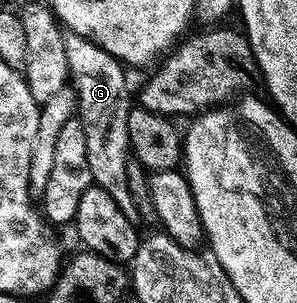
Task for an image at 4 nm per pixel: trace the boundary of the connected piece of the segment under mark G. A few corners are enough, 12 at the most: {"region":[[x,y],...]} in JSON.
{"region":[[65,32],[95,188],[135,218],[125,66]]}

